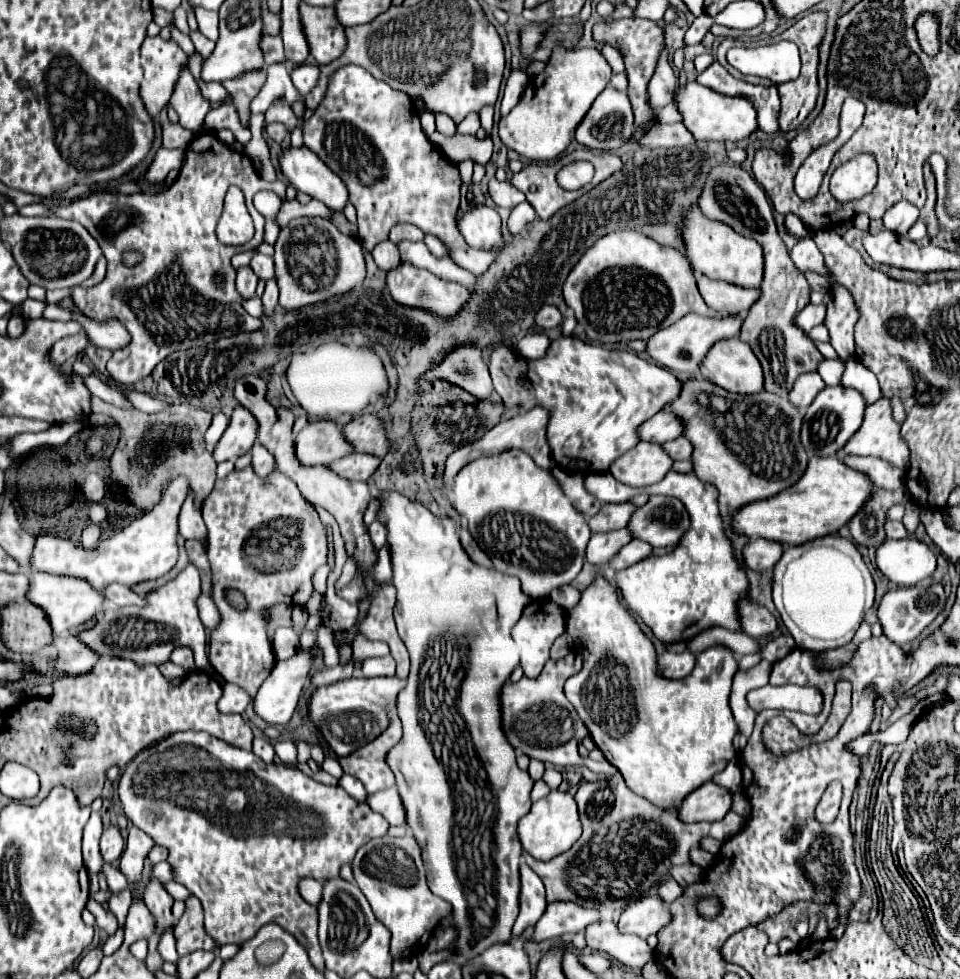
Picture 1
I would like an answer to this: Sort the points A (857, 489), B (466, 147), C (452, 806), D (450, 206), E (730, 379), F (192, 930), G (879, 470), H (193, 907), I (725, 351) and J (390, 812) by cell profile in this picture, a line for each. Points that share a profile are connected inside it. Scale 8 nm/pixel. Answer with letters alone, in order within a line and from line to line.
A
B
C
D
E I
F H
G
J

